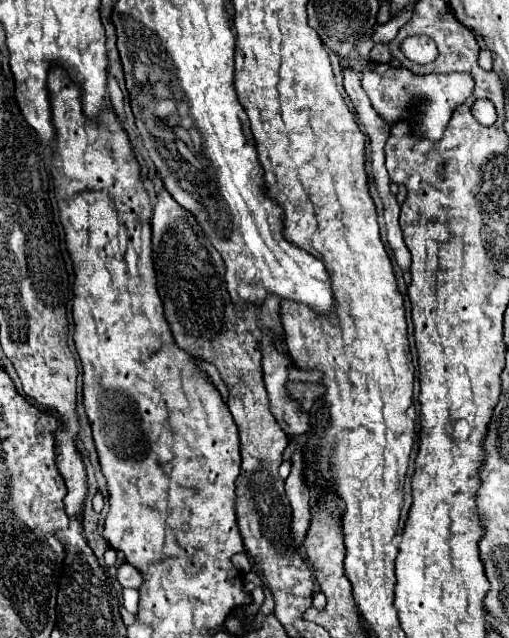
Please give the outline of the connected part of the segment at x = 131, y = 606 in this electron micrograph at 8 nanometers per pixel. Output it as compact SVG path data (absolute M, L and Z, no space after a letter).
M124 589L122 591L122 605L126 607L126 611L130 613L138 613L138 591L136 589Z

